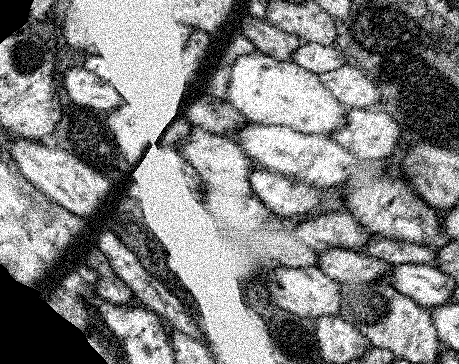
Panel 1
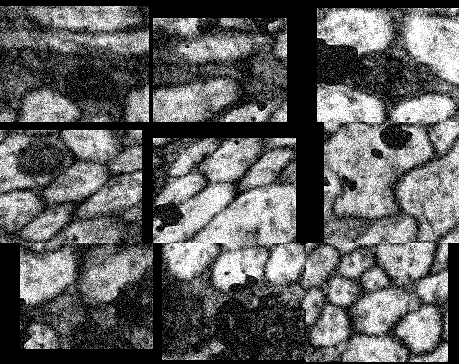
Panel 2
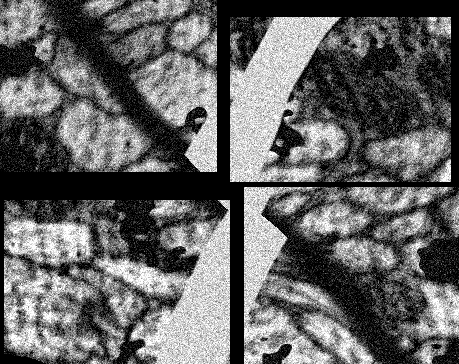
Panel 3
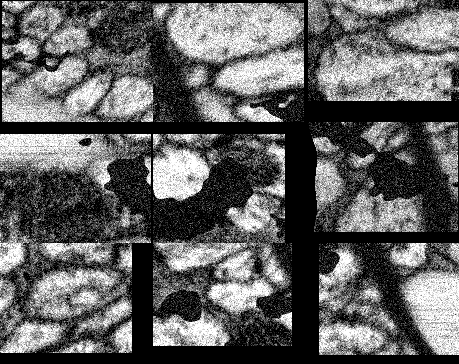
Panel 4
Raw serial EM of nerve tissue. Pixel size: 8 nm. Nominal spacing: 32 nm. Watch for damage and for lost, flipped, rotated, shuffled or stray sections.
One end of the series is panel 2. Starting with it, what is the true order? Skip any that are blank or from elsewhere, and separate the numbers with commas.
2, 3, 4, 1

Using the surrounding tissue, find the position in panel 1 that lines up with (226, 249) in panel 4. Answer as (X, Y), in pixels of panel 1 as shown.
(180, 15)

